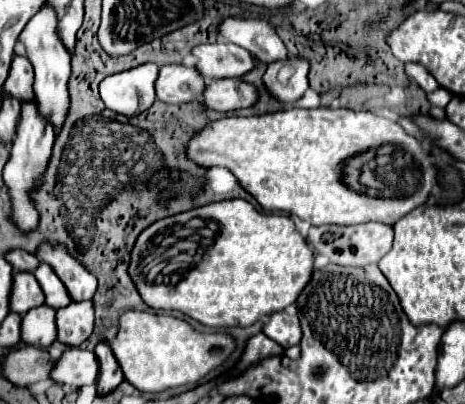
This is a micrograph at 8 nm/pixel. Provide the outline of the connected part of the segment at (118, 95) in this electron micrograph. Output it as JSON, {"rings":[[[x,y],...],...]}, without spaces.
{"rings":[[[151,62],[111,74],[99,84],[101,98],[113,112],[137,116],[155,102],[155,76],[159,76],[159,66]]]}

